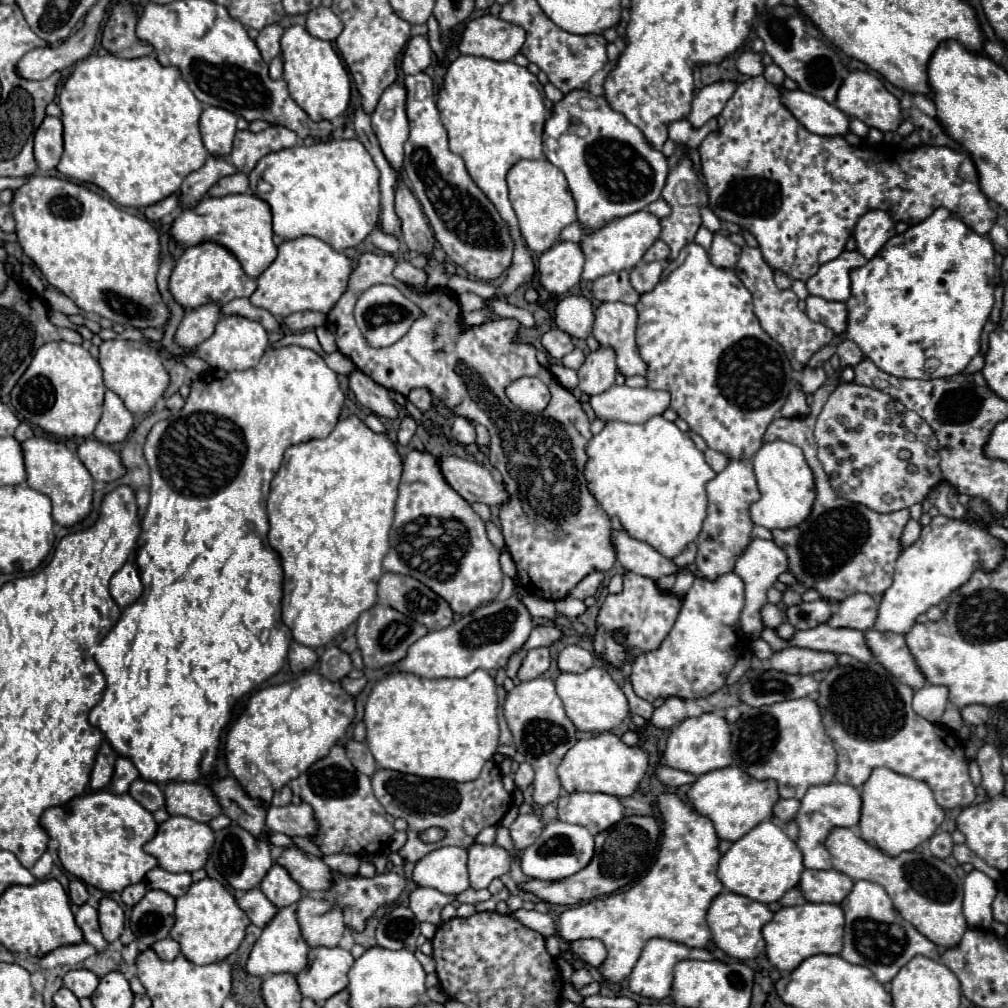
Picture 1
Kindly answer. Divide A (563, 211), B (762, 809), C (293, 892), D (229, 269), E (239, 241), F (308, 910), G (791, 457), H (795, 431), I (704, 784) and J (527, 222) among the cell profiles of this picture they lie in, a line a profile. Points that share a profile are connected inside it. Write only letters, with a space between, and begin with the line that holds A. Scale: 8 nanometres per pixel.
A J
B I
C
D
E
F
G
H

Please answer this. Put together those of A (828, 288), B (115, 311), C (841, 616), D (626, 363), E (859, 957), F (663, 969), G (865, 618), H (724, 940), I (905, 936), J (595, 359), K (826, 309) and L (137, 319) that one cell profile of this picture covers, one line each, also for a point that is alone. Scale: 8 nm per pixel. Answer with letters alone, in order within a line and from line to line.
A
B L
C G
D
E I
F
H
J
K

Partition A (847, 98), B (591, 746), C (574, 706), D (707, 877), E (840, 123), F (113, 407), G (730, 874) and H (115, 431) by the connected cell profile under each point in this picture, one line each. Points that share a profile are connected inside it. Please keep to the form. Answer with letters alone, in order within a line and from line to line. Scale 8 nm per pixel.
A
B
C
D
E
F H
G

